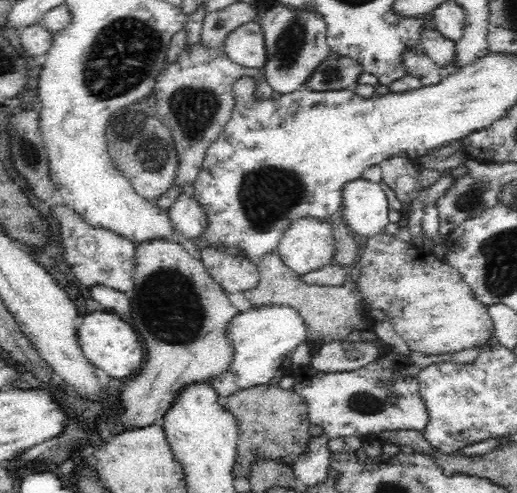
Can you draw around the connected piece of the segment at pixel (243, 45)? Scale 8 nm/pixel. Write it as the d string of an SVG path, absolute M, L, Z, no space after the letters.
M254 21L234 29L224 41L226 54L233 62L251 68L264 68L268 63L262 24Z

